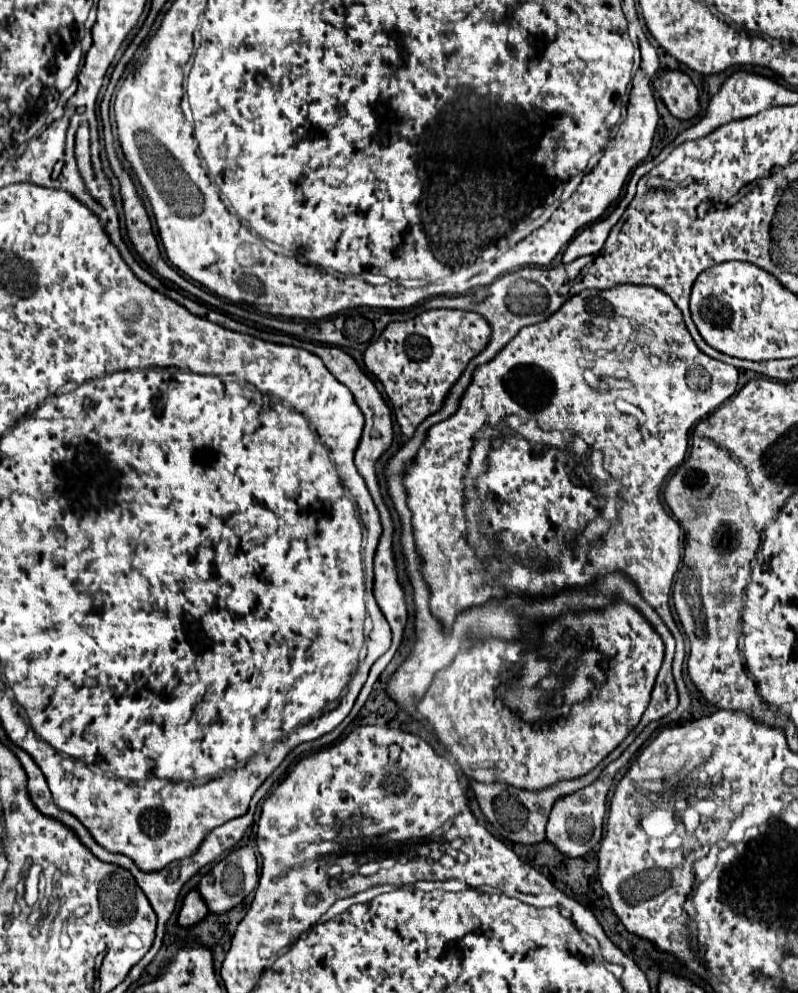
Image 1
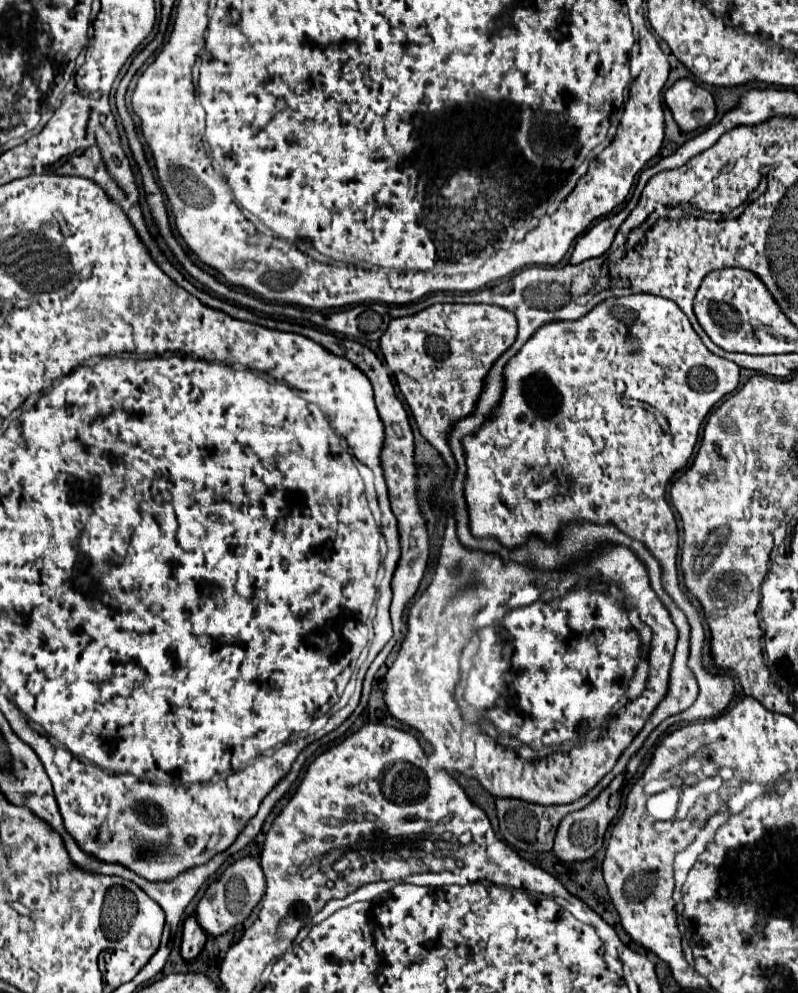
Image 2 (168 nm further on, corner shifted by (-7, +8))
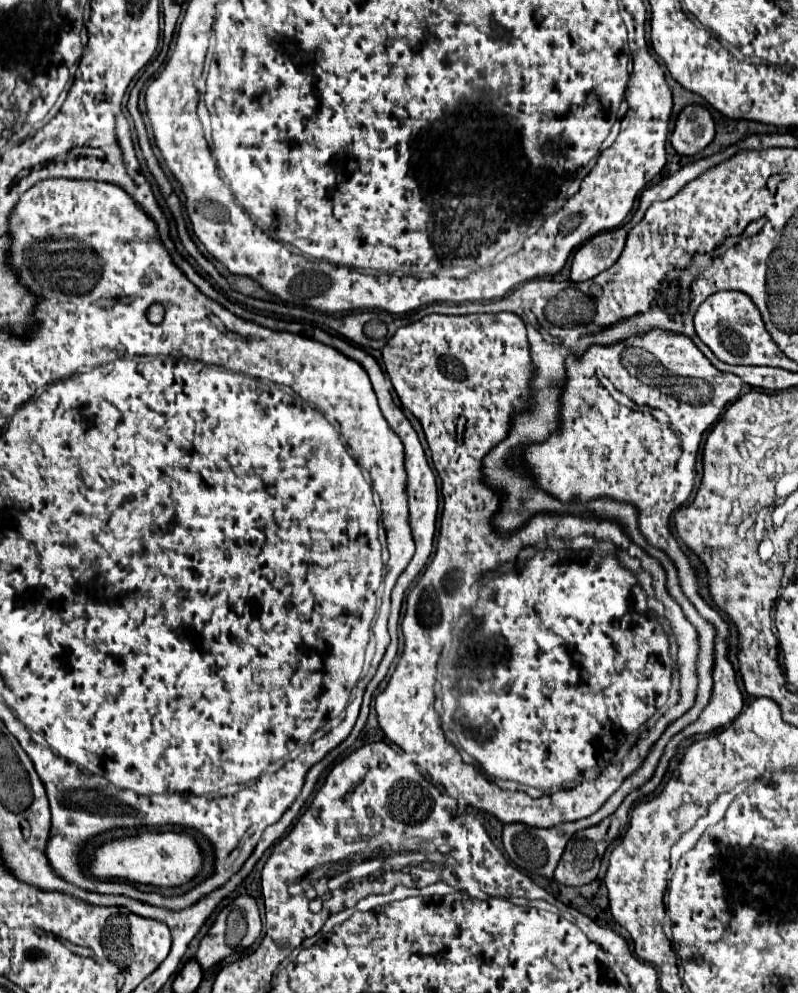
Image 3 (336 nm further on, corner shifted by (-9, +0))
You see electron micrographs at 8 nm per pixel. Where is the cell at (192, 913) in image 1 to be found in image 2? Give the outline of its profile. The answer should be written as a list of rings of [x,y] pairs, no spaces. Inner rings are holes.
[[[196,915],[186,917],[184,921],[184,931],[182,931],[182,957],[186,961],[192,961],[204,947],[206,935],[204,929],[198,925]]]

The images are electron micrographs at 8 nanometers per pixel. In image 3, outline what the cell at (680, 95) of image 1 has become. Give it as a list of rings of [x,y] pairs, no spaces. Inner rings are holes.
[[[688,105],[678,115],[676,129],[670,137],[678,155],[692,157],[700,153],[714,139],[714,121],[710,113],[700,105]]]

